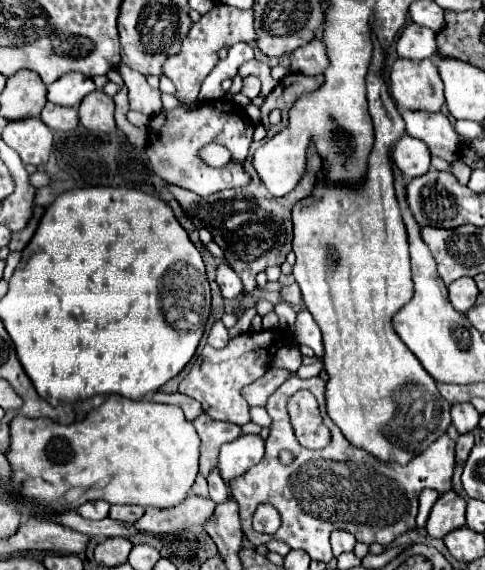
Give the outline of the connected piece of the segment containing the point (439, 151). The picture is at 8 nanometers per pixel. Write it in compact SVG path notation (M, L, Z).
M401 110L401 118L405 122L407 134L423 140L429 146L431 156L445 160L459 158L459 134L443 112Z

